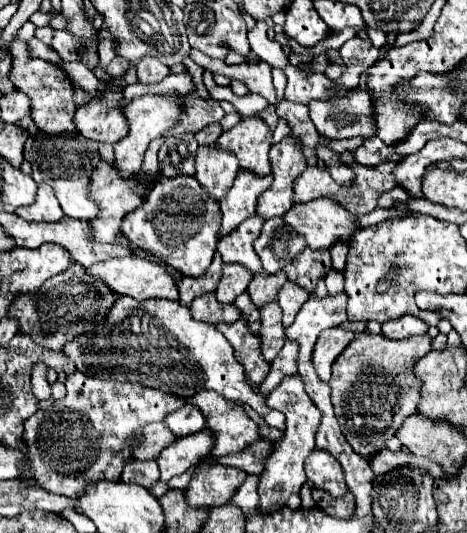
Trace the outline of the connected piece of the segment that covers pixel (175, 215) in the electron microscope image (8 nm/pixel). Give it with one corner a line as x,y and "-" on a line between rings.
158,177
146,195
144,205
128,213
122,221
122,233
134,247
156,255
182,275
200,277
212,263
222,225
220,203
194,177

